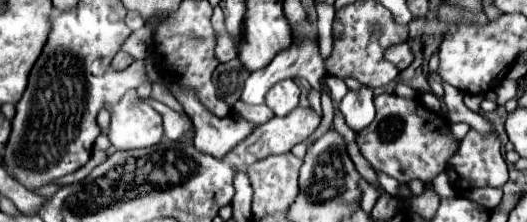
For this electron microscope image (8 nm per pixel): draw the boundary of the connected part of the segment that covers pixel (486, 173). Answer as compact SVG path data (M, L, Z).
M471 129L459 149L455 151L455 155L449 159L447 163L447 169L445 169L447 177L449 177L449 185L455 189L455 191L467 191L467 189L475 189L475 187L503 187L509 179L507 175L507 163L501 155L501 149L499 149L499 139L497 135L491 135L491 137L483 137L481 133L477 133L475 129Z

